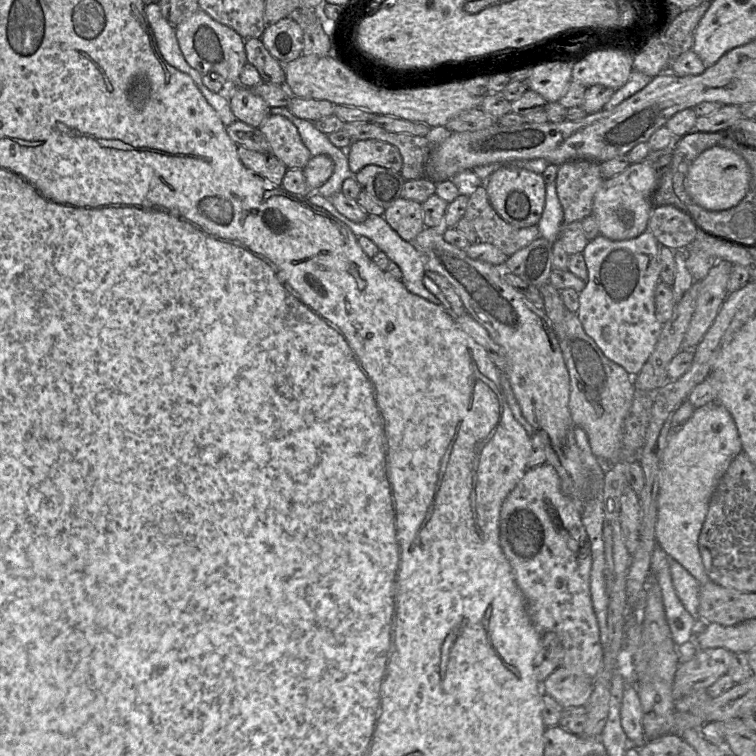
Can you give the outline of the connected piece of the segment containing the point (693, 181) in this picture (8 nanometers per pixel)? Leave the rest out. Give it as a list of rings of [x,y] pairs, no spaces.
[[[714,146],[703,151],[690,165],[684,187],[691,200],[710,211],[723,211],[739,204],[746,196],[750,169],[743,157],[734,151]]]

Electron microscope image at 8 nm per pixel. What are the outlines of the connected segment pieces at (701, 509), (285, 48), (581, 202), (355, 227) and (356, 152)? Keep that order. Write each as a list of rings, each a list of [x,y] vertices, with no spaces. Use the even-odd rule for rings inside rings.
[[[709,403],[696,408],[682,426],[672,427],[662,455],[659,470],[657,544],[700,585],[707,583],[710,578],[700,554],[699,537],[720,480],[741,451],[741,441],[731,414],[720,404]]]
[[[290,17],[267,25],[261,41],[280,63],[289,63],[302,55],[303,29]]]
[[[576,159],[559,165],[555,183],[563,208],[563,224],[592,214],[594,197],[603,181],[596,161]]]
[[[312,192],[308,194],[308,199],[314,205],[324,208],[334,217],[346,224],[357,237],[365,236],[372,240],[380,251],[384,252],[392,262],[396,263],[399,266],[403,274],[401,281],[409,292],[421,296],[429,302],[435,303],[436,305],[442,305],[441,302],[433,295],[433,293],[427,290],[423,283],[423,278],[426,273],[424,256],[422,256],[410,242],[402,239],[386,222],[383,216],[370,214],[364,222],[356,223],[338,212],[329,198]]]
[[[376,139],[353,141],[346,152],[353,175],[367,165],[377,165],[395,172],[402,169],[402,156],[399,150],[384,141]]]

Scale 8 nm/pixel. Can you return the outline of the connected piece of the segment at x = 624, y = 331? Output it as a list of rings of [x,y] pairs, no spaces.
[[[647,230],[636,238],[621,241],[598,235],[588,242],[582,253],[588,280],[579,293],[578,318],[585,333],[608,359],[625,369],[633,383],[653,353],[663,327],[655,313],[655,288],[661,271],[660,247]]]

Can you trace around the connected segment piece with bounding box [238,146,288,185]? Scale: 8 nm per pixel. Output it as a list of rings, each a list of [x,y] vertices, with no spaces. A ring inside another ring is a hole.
[[[238,146],[238,154],[246,168],[274,185],[281,185],[288,170],[282,161],[270,152],[257,152]]]

